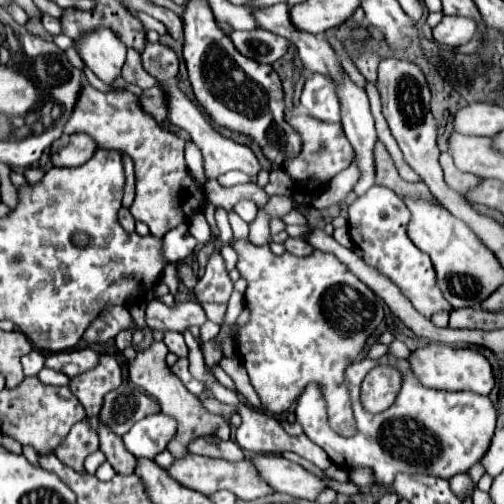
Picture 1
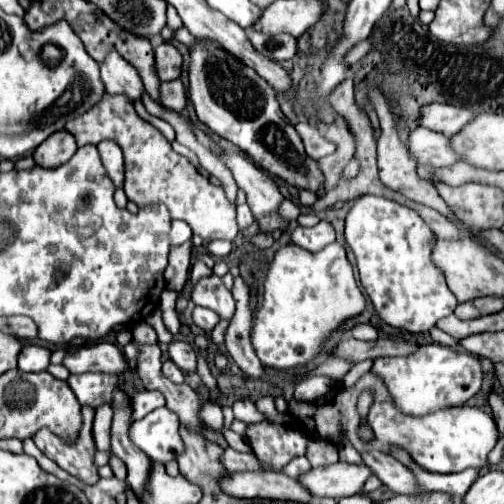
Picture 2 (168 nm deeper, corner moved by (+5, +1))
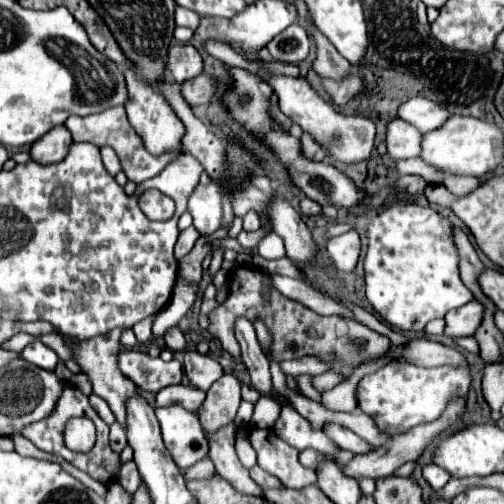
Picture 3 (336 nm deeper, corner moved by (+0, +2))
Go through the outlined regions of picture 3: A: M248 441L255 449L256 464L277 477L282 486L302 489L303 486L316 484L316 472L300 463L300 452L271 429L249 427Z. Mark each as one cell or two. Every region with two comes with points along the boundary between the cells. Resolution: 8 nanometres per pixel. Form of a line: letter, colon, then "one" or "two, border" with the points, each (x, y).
A: one

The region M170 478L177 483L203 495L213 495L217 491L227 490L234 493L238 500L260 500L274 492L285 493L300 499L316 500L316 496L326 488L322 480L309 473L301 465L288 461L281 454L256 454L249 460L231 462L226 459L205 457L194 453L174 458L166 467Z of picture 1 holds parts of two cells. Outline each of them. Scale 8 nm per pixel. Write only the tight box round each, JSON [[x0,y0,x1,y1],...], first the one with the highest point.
[[166,453,274,501],[249,454,326,500]]

